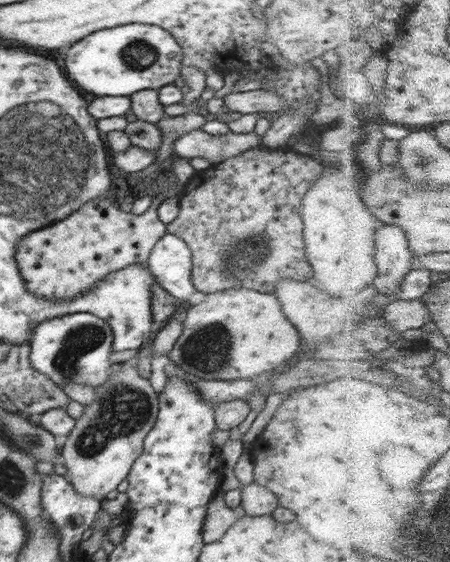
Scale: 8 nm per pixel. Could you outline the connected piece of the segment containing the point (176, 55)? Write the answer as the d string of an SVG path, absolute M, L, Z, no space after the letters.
M145 23L102 29L74 43L64 59L68 77L95 96L128 96L172 84L181 76L183 51L171 33Z

